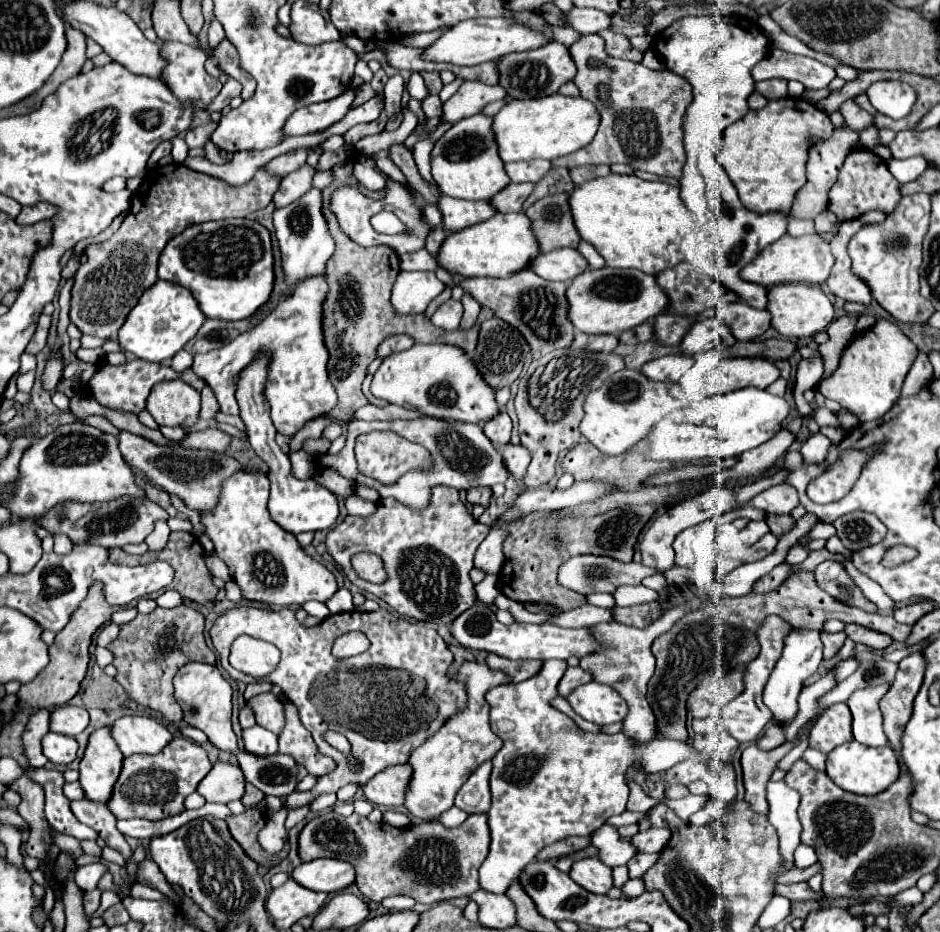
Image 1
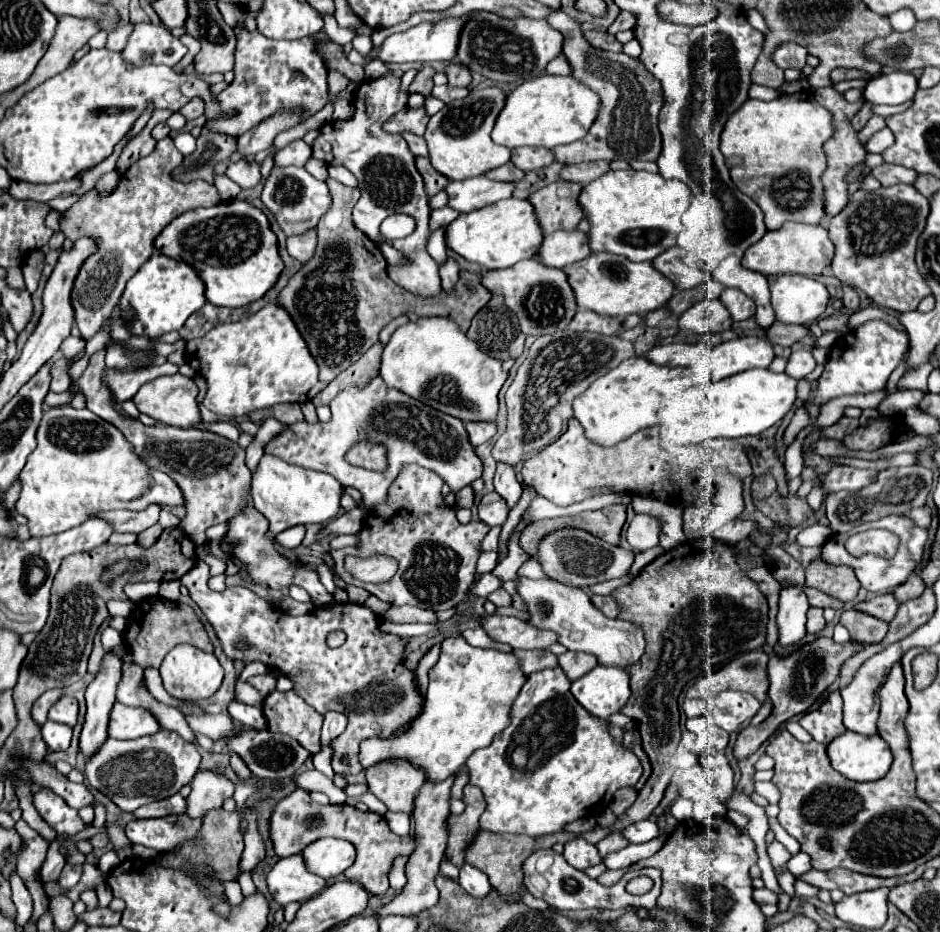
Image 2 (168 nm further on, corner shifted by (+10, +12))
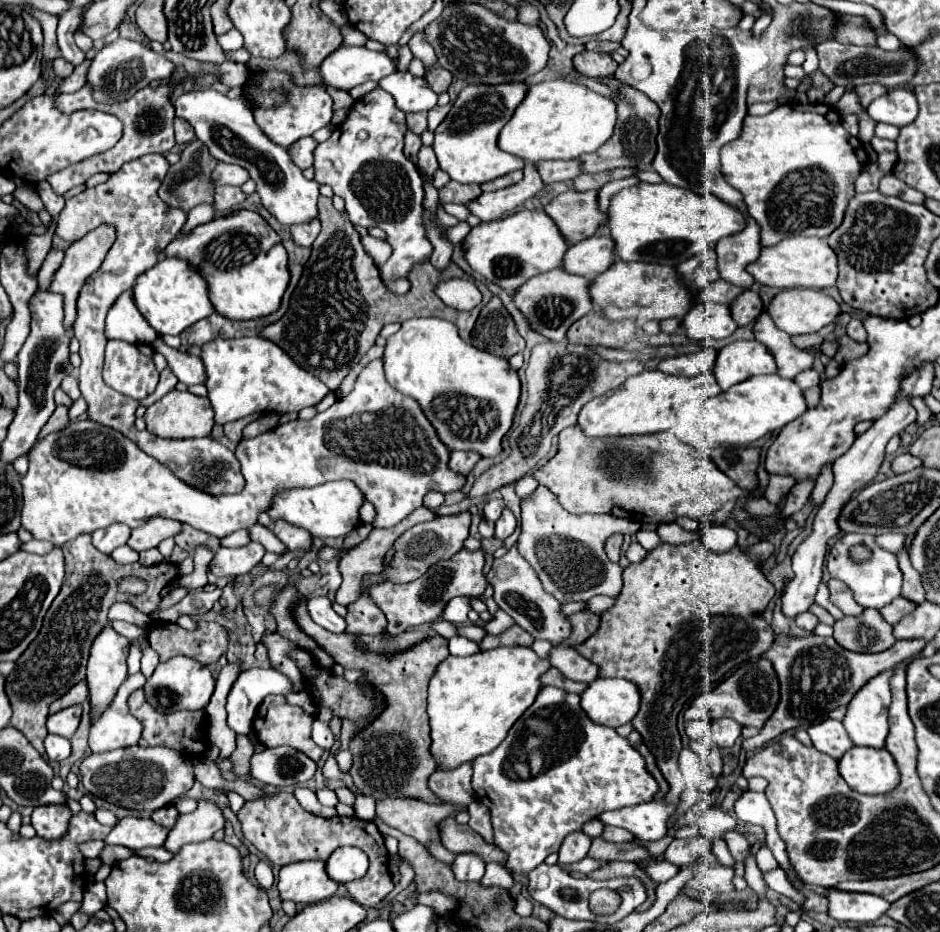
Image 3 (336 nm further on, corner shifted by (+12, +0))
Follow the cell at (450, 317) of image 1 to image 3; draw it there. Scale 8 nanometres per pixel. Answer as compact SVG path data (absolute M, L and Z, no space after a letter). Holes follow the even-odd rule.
M377 87L355 101L349 117L313 151L315 181L327 183L335 195L345 199L351 223L365 229L379 227L387 233L393 255L379 267L383 281L407 279L413 267L425 263L433 253L423 223L423 183L417 167L403 155L405 131L405 113L387 91Z

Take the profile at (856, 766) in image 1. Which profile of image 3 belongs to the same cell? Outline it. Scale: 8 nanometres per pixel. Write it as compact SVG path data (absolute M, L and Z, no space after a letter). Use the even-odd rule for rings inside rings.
M851 747L839 759L839 773L847 785L865 795L881 795L897 787L899 771L887 749Z

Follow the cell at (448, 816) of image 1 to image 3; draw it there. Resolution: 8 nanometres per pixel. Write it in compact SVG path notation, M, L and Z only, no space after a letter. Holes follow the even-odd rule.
M473 801L469 807L467 807L471 819L469 819L469 827L474 831L477 831L485 841L493 843L493 831L491 831L491 821L489 821L489 809L483 805L483 803L477 803Z

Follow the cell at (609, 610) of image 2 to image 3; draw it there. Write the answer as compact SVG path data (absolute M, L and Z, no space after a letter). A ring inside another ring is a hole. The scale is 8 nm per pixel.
M581 611L581 613L575 613L571 617L571 623L573 623L573 635L571 635L571 645L577 645L577 643L583 643L585 639L589 639L601 625L601 619L599 615L591 613L591 611Z

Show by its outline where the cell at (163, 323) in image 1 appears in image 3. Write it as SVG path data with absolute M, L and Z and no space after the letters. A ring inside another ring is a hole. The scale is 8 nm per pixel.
M161 259L149 271L139 275L133 287L133 301L145 321L163 337L163 335L179 335L189 325L197 323L199 319L209 317L215 309L207 295L205 279L181 259Z

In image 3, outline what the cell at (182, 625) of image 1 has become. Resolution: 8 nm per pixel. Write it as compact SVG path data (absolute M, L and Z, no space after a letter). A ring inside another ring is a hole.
M151 621L145 629L145 637L149 645L159 653L159 661L167 661L175 655L187 655L203 665L213 665L225 651L227 651L227 635L225 629L217 623L207 623L207 621L197 621L197 629L187 631L179 627L177 623L165 623L165 621Z

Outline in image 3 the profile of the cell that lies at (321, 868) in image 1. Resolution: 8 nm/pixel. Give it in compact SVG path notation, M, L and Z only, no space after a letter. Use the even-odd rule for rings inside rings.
M339 847L325 861L327 875L335 883L347 883L363 877L367 871L367 865L369 865L367 855L357 847Z

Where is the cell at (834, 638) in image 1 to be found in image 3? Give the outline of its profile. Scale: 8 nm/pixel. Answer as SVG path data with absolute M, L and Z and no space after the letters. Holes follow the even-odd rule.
M805 611L805 613L801 613L799 617L797 617L797 625L801 627L801 629L805 629L807 633L813 633L813 629L817 627L817 617L813 615L813 613L809 613L809 611Z

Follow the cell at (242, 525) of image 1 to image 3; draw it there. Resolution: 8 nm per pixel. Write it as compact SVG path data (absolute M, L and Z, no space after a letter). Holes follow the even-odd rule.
M313 597L307 599L307 611L309 617L321 625L323 629L331 631L331 633L340 634L346 629L346 621L343 617L339 617L333 609L331 609L331 601L327 597Z

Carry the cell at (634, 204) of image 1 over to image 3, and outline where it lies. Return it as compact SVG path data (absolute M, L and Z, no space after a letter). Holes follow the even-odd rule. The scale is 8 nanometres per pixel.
M637 183L611 197L607 229L621 261L677 265L703 249L713 249L721 237L741 231L743 219L715 195L695 195L669 183Z

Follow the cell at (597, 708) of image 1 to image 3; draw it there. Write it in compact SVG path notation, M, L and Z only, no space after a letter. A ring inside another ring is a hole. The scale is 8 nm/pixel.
M595 679L581 693L581 707L593 723L619 727L639 711L639 689L627 679Z

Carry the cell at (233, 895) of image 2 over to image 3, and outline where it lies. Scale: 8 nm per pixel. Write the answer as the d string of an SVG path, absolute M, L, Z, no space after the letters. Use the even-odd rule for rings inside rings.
M164 847L141 849L141 851L137 851L137 855L141 855L143 858L153 858L162 863L168 862L174 856L174 854L167 851Z

